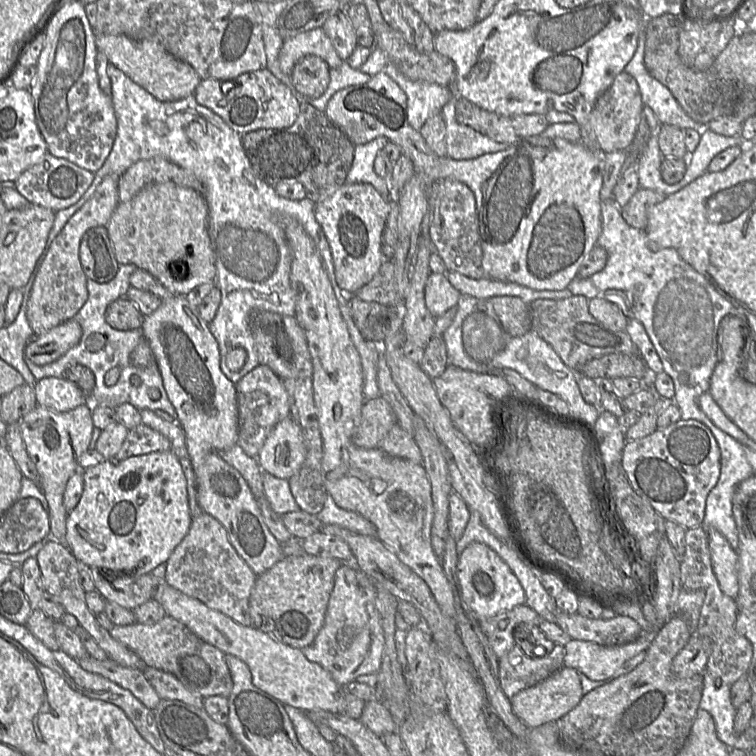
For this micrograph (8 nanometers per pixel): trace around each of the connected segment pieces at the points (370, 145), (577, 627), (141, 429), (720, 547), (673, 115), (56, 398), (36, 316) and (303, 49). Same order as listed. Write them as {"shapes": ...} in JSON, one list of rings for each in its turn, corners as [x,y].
{"shapes":[[[[377,137],[374,140],[355,145],[353,163],[346,176],[345,183],[371,184],[383,198],[391,200],[391,187],[388,180],[375,173],[374,160],[380,151],[388,143],[386,137]]],[[[556,606],[550,622],[558,625],[572,640],[594,642],[602,646],[618,646],[635,641],[642,635],[639,624],[628,616],[590,619],[578,613],[565,613]]],[[[140,424],[129,430],[113,460],[104,461],[120,462],[130,457],[164,451],[171,451],[170,441],[158,431]]],[[[708,529],[707,538],[714,575],[721,591],[736,598],[738,593],[738,554],[717,530]]],[[[643,25],[643,29],[639,33],[635,54],[623,70],[635,79],[643,104],[653,111],[657,120],[662,124],[697,131],[707,128],[707,126],[701,125],[690,118],[669,89],[649,74],[644,64],[644,51],[645,32]]],[[[47,377],[33,386],[36,403],[56,413],[65,413],[87,404],[89,397],[72,381],[64,377]]],[[[120,175],[105,178],[94,195],[67,221],[52,241],[39,269],[27,302],[27,320],[35,336],[73,319],[88,298],[87,277],[83,271],[79,248],[83,235],[94,227],[105,227],[119,204]]],[[[322,27],[284,40],[279,55],[282,72],[290,75],[296,62],[306,55],[322,58],[330,69],[337,68],[343,62]]]]}

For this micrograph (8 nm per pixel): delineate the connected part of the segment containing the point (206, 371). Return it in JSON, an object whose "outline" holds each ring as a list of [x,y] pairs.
{"outline":[[[171,295],[161,300],[160,306],[143,318],[142,331],[155,356],[162,375],[163,386],[176,411],[176,421],[182,427],[189,459],[193,470],[198,468],[207,454],[223,452],[238,443],[238,405],[236,384],[231,382],[220,368],[219,345],[210,332],[209,324],[183,295]]]}

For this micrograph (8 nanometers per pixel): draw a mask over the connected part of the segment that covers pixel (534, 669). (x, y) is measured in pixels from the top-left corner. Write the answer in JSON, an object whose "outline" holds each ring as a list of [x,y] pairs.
{"outline":[[[556,644],[552,652],[541,658],[528,657],[518,646],[514,646],[499,660],[501,688],[510,700],[520,691],[532,687],[563,667],[565,648]]]}

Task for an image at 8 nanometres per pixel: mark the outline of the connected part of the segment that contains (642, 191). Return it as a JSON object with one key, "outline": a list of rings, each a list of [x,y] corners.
{"outline":[[[640,187],[628,203],[620,209],[620,213],[629,226],[645,231],[649,209],[665,198],[665,195],[654,190]]]}

